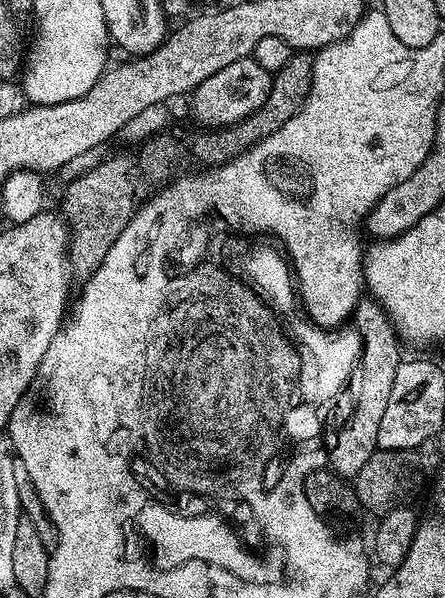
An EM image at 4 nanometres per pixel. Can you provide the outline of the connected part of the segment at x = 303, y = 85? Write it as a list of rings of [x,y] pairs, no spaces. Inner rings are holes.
[[[292,53],[289,64],[285,64],[285,68],[281,68],[273,76],[271,94],[265,100],[265,104],[261,104],[261,108],[257,108],[257,112],[253,112],[245,120],[234,122],[232,126],[221,126],[208,129],[206,132],[199,132],[203,134],[197,135],[192,140],[191,154],[203,165],[200,167],[220,166],[233,160],[241,152],[253,148],[253,144],[265,140],[265,136],[273,136],[273,132],[277,132],[277,128],[281,128],[281,124],[293,120],[293,116],[297,116],[297,112],[309,96],[309,88],[313,84],[314,63],[315,59],[310,53]]]

